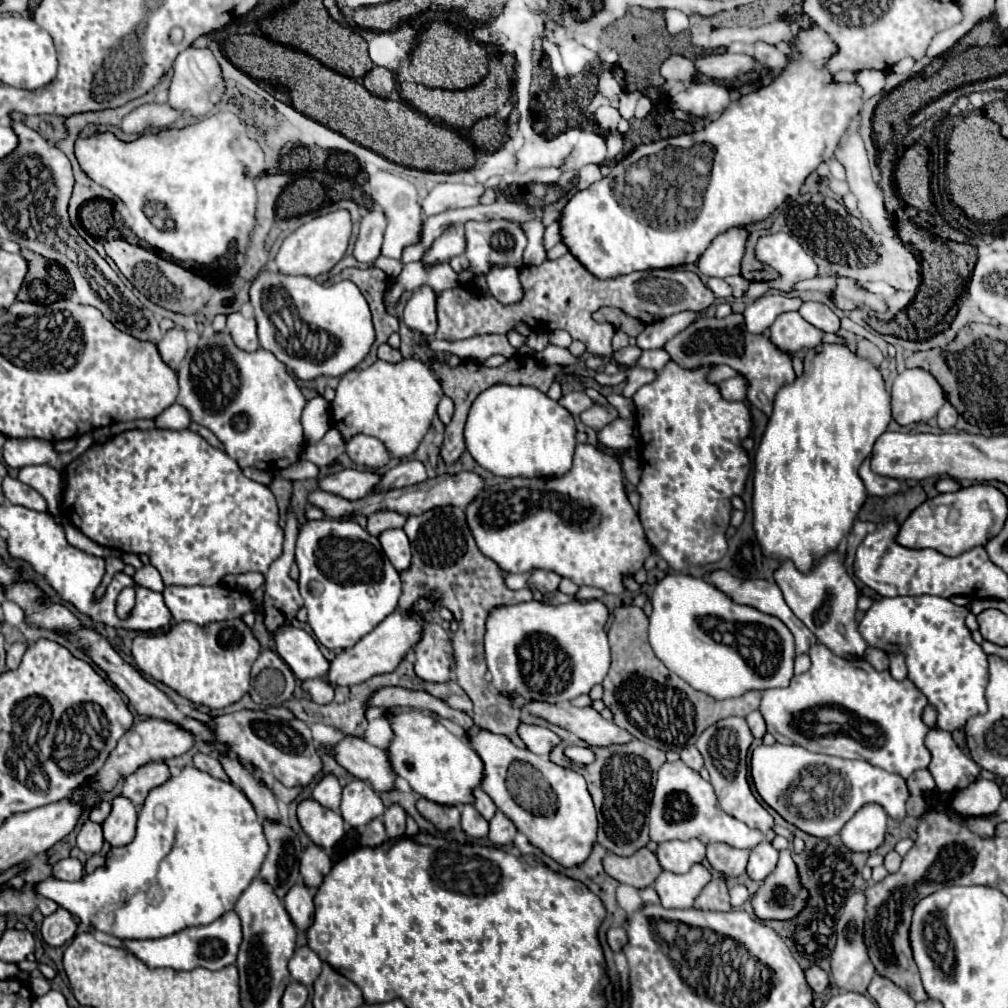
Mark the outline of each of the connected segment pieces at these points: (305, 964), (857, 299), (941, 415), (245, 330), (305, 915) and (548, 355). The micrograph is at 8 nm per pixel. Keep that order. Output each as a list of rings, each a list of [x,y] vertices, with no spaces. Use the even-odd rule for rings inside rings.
[[[300,947],[300,949],[296,949],[294,957],[290,959],[288,969],[290,969],[290,975],[294,981],[308,987],[314,983],[314,979],[318,979],[322,961],[310,947]]]
[[[836,277],[836,287],[828,293],[828,297],[842,311],[854,311],[854,309],[866,309],[868,307],[872,311],[884,313],[888,309],[884,299],[866,291],[864,287],[858,287],[856,281],[852,281],[848,277]]]
[[[946,401],[944,405],[942,405],[942,409],[938,411],[938,427],[942,429],[942,431],[950,431],[954,425],[956,425],[956,419],[958,419],[958,413],[954,411],[954,407]]]
[[[232,313],[226,323],[226,331],[232,335],[234,345],[242,351],[256,351],[258,349],[258,335],[256,335],[256,321],[246,319],[242,313]]]
[[[296,885],[284,899],[284,907],[296,929],[306,931],[314,921],[314,903],[312,893],[304,885]]]
[[[548,345],[544,351],[536,353],[536,361],[544,363],[544,365],[572,365],[578,359],[570,355],[568,349],[556,347],[556,345]]]

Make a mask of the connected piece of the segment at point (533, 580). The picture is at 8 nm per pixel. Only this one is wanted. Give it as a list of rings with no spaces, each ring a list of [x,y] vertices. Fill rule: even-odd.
[[[538,569],[538,571],[534,571],[532,575],[530,575],[530,579],[528,579],[528,589],[530,591],[540,591],[540,593],[552,593],[552,591],[556,591],[558,589],[558,583],[560,583],[560,575],[556,575],[556,573],[552,573],[552,571],[542,571],[542,569]]]

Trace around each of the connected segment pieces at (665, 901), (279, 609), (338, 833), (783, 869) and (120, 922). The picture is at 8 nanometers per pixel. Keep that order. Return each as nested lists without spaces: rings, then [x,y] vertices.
[[[696,863],[684,875],[662,871],[654,883],[654,889],[660,895],[662,907],[666,907],[666,909],[688,909],[688,907],[692,907],[694,899],[698,897],[698,893],[704,889],[704,885],[710,879],[712,879],[710,871],[702,863]]]
[[[288,511],[288,521],[284,529],[284,553],[270,565],[270,571],[266,575],[266,593],[264,593],[264,625],[266,629],[274,631],[278,625],[292,623],[296,617],[296,611],[302,607],[302,597],[298,593],[298,583],[290,579],[288,571],[294,563],[294,545],[298,535],[298,523]]]
[[[308,799],[298,805],[298,821],[304,833],[322,849],[332,849],[344,837],[344,821],[340,813]]]
[[[780,851],[776,869],[762,881],[752,895],[754,915],[764,921],[794,921],[808,903],[810,893],[798,883],[798,867],[794,867],[792,851]]]
[[[188,765],[182,769],[180,775],[176,777],[170,777],[164,785],[156,787],[150,791],[150,795],[146,797],[146,803],[138,815],[138,825],[136,825],[136,837],[132,843],[124,845],[124,847],[112,847],[110,853],[106,855],[106,863],[96,869],[94,873],[90,875],[84,875],[80,881],[67,882],[67,881],[40,881],[36,885],[36,891],[38,895],[42,897],[48,897],[52,901],[56,901],[60,907],[68,909],[72,915],[76,915],[82,923],[86,925],[92,925],[96,931],[102,931],[106,935],[112,935],[120,941],[126,941],[126,939],[158,939],[158,937],[168,937],[168,935],[174,935],[176,931],[182,931],[184,927],[192,927],[192,925],[208,925],[212,923],[214,919],[218,919],[220,915],[224,915],[226,911],[230,911],[234,907],[234,903],[238,901],[238,897],[242,895],[242,891],[252,883],[252,879],[258,877],[258,871],[262,867],[262,861],[268,853],[268,843],[266,843],[266,837],[264,837],[264,829],[262,829],[262,823],[258,821],[256,813],[254,813],[254,807],[252,803],[248,801],[248,797],[236,789],[232,783],[226,783],[226,781],[220,781],[220,779],[214,779],[210,777],[208,773],[204,771],[198,771],[194,765]]]

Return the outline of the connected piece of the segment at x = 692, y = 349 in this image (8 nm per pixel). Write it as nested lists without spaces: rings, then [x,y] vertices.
[[[732,313],[726,319],[716,319],[712,315],[698,317],[690,327],[680,331],[674,339],[670,339],[666,345],[666,351],[670,353],[670,359],[676,361],[682,367],[698,367],[704,363],[710,365],[730,365],[740,375],[744,375],[750,381],[748,387],[748,401],[758,407],[762,413],[770,417],[772,403],[782,385],[794,383],[796,373],[792,369],[792,359],[788,353],[776,349],[772,341],[766,335],[752,335],[744,329],[744,317],[740,313]]]

